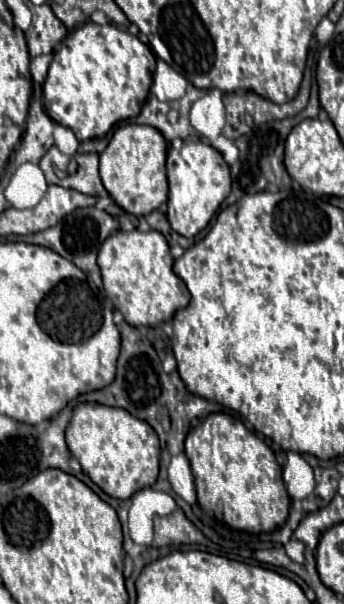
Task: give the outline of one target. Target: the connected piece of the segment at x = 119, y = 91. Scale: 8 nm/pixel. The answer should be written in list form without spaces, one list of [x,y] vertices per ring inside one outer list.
[[[84,23],[70,31],[54,49],[44,81],[44,109],[60,125],[72,129],[78,141],[104,137],[130,117],[136,117],[152,87],[156,57],[150,47],[116,25]]]

